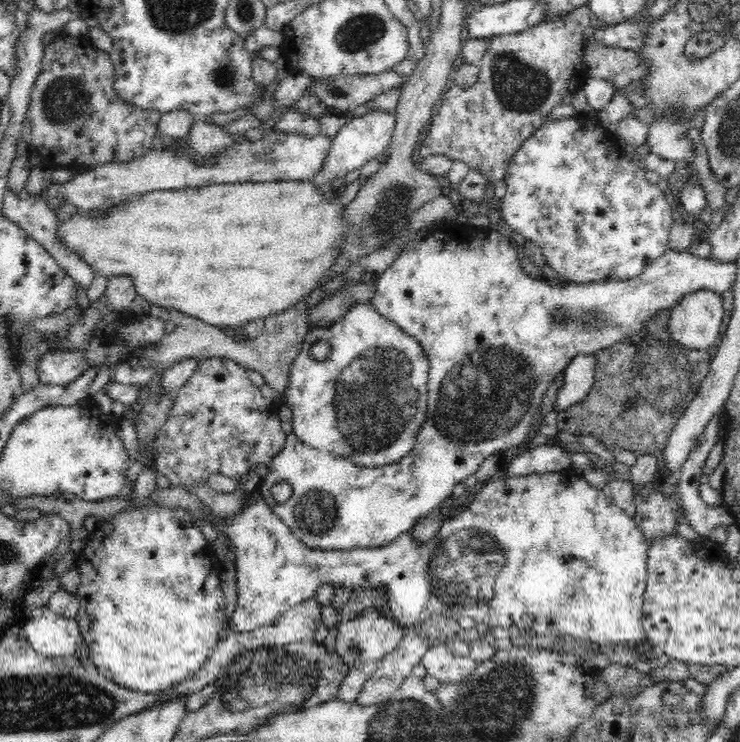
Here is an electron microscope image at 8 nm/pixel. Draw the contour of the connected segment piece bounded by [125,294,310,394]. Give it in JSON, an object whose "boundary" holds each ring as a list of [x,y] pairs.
{"boundary":[[[309,294],[299,298],[293,305],[287,306],[280,312],[264,317],[264,330],[246,341],[234,340],[231,332],[218,326],[206,324],[197,318],[182,316],[179,312],[170,312],[169,321],[165,324],[164,336],[149,345],[139,346],[126,358],[126,363],[133,370],[156,370],[162,371],[173,363],[183,359],[197,358],[199,360],[208,358],[230,359],[263,374],[265,382],[275,392],[283,394],[284,387],[288,382],[289,364],[298,354],[300,345],[310,329],[306,322]]]}

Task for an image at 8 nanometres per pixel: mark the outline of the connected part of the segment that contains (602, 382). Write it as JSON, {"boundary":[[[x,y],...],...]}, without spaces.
{"boundary":[[[670,309],[659,310],[636,334],[628,336],[626,340],[618,342],[612,348],[593,354],[595,383],[582,400],[558,412],[557,428],[559,430],[573,435],[592,433],[603,442],[606,448],[617,447],[630,450],[637,457],[663,451],[674,424],[678,422],[678,418],[684,414],[686,407],[695,397],[700,384],[710,370],[713,359],[707,349],[688,350],[673,340],[666,328]]]}

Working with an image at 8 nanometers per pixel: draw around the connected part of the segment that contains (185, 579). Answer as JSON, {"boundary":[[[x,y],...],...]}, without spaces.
{"boundary":[[[140,506],[134,510],[126,510],[112,520],[98,522],[96,529],[87,536],[86,546],[77,554],[76,569],[80,582],[75,590],[79,602],[77,622],[83,633],[83,642],[89,649],[88,655],[104,677],[114,681],[118,686],[140,693],[154,693],[157,696],[178,683],[187,680],[197,670],[203,668],[208,656],[219,644],[220,630],[226,622],[224,597],[220,589],[220,572],[222,560],[217,556],[213,544],[208,544],[199,527],[194,523],[194,516],[182,508],[155,508]]]}

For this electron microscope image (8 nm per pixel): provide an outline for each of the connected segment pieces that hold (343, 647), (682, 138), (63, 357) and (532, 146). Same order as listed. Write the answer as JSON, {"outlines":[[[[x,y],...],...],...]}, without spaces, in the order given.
{"outlines":[[[[366,610],[366,613],[356,619],[339,625],[334,654],[342,659],[342,665],[347,666],[350,671],[360,670],[369,662],[378,664],[388,654],[395,652],[399,648],[404,634],[405,628],[389,616],[378,613],[377,610]]],[[[664,116],[648,125],[649,154],[674,161],[679,167],[692,162],[696,144],[691,144],[686,137],[689,122],[680,124],[679,120]]],[[[47,350],[35,360],[35,371],[42,386],[68,384],[89,366],[78,350]]],[[[590,116],[586,120],[573,120],[567,117],[553,122],[548,121],[535,130],[532,137],[525,140],[524,144],[520,146],[506,172],[506,195],[502,198],[502,206],[500,206],[506,226],[512,230],[513,234],[519,234],[539,246],[548,266],[552,267],[560,277],[564,277],[567,283],[596,283],[632,279],[640,276],[652,261],[660,258],[667,251],[670,227],[674,224],[672,208],[668,204],[668,195],[647,179],[646,170],[639,169],[622,153],[619,142],[620,140],[614,132],[596,126]]]]}

